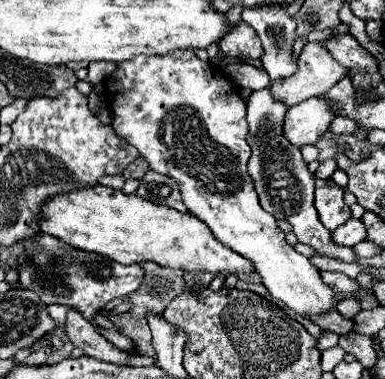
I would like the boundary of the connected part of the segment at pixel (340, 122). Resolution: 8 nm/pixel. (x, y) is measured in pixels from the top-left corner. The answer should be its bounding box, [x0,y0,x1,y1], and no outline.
[329,115,357,135]

